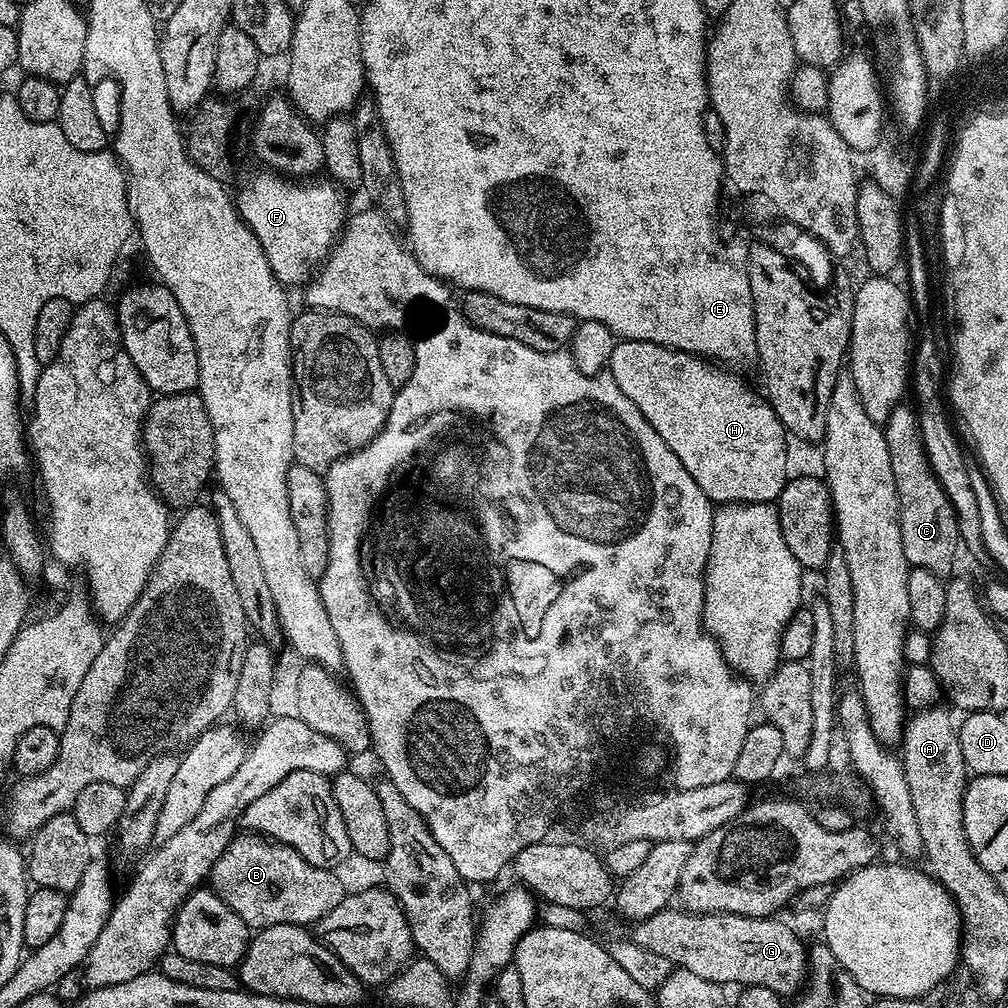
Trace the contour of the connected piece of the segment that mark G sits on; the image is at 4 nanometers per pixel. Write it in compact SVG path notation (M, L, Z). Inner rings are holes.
M669 906L650 918L635 921L633 928L636 929L630 934L632 942L668 959L677 969L689 971L710 983L769 988L781 998L788 998L799 993L806 980L806 944L780 918L685 912Z

